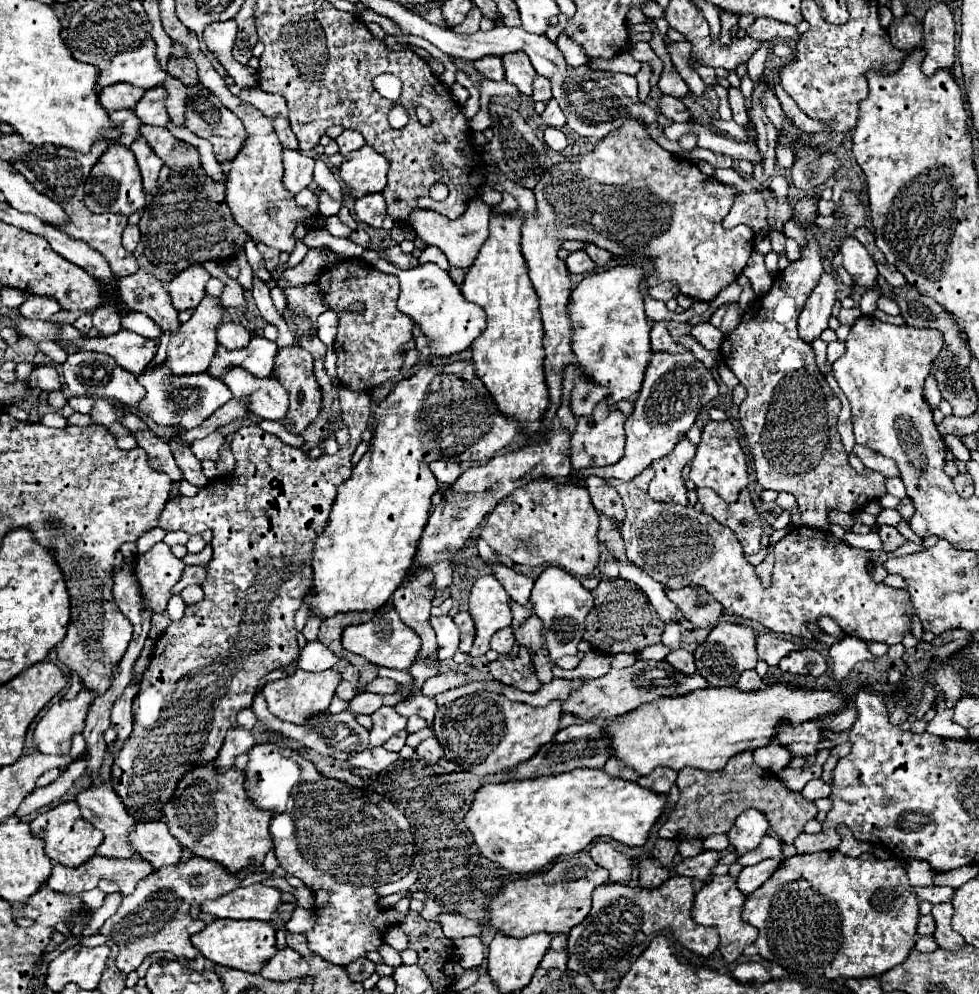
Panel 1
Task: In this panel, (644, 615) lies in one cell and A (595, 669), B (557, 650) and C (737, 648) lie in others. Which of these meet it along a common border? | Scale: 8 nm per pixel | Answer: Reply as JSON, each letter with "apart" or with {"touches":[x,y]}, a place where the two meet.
{"A":{"touches":[601,652]},"B":{"touches":[588,613]},"C":"apart"}

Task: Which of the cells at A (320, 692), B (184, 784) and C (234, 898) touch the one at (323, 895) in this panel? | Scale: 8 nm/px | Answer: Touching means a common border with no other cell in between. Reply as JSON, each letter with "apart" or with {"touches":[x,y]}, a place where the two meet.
{"A":"apart","B":{"touches":[259,808]},"C":"apart"}

